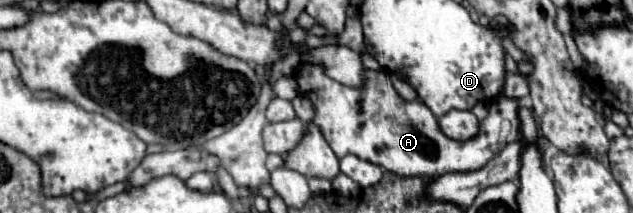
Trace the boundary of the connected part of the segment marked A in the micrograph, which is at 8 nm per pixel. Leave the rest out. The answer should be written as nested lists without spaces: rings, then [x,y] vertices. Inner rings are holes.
[[[303,62],[293,72],[293,78],[299,84],[299,92],[313,102],[313,108],[315,108],[313,122],[319,124],[319,128],[323,128],[323,132],[327,136],[327,142],[331,144],[331,150],[339,158],[343,158],[347,154],[355,154],[357,158],[373,162],[379,168],[395,172],[399,176],[441,176],[441,174],[447,174],[447,172],[479,170],[479,168],[483,168],[483,164],[487,164],[487,160],[495,158],[507,144],[515,142],[519,138],[519,130],[521,130],[521,120],[517,116],[521,106],[519,106],[517,98],[499,96],[489,106],[489,116],[481,122],[479,136],[475,136],[475,140],[459,142],[459,140],[453,140],[453,138],[449,138],[441,132],[437,118],[433,116],[433,112],[421,100],[411,100],[411,102],[403,100],[397,94],[397,90],[393,88],[391,78],[383,72],[375,72],[375,70],[365,68],[363,86],[361,88],[351,88],[351,86],[343,86],[343,84],[335,82],[333,78],[329,78],[325,74],[323,66]]]

